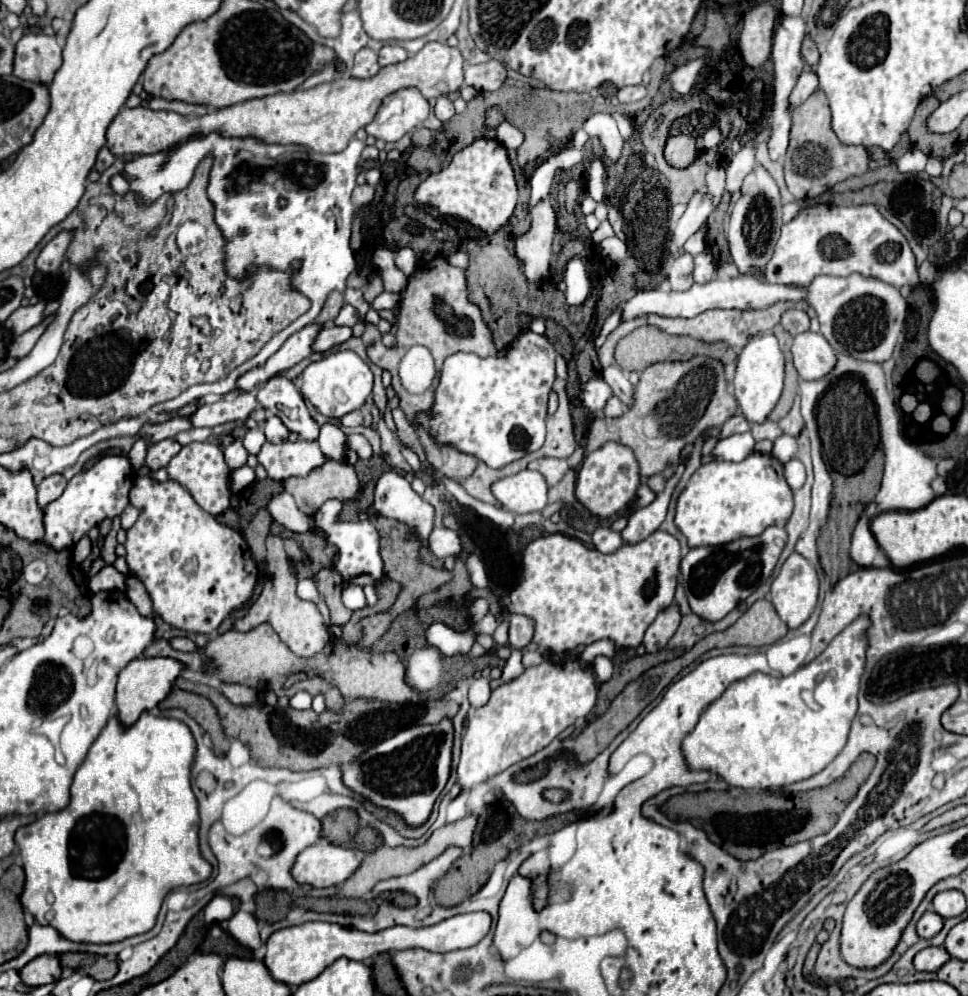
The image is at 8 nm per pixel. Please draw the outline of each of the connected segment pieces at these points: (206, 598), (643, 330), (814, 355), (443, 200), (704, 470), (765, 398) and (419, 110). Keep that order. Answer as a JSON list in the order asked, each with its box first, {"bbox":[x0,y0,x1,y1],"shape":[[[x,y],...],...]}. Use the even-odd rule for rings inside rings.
[{"bbox":[124,472,257,634],"shape":[[[149,472],[149,474],[145,474],[145,476],[137,476],[137,482],[135,482],[135,484],[137,484],[139,490],[137,490],[135,500],[131,500],[131,502],[139,504],[139,506],[137,506],[137,508],[139,508],[139,518],[137,518],[137,522],[127,530],[127,540],[125,540],[124,543],[125,548],[127,548],[125,560],[127,566],[129,566],[129,574],[133,574],[135,578],[139,578],[139,580],[143,582],[147,594],[151,596],[151,602],[153,602],[155,612],[157,612],[167,624],[171,624],[171,626],[177,628],[177,630],[185,630],[185,632],[193,632],[193,634],[215,634],[217,626],[227,618],[227,614],[229,614],[231,610],[235,610],[235,608],[241,608],[241,606],[251,598],[253,588],[255,588],[257,583],[257,564],[255,564],[255,560],[251,558],[251,552],[249,552],[249,548],[247,548],[247,542],[243,540],[243,534],[241,534],[239,530],[233,530],[233,528],[217,522],[211,514],[207,514],[179,482],[173,482],[173,480],[155,482],[153,476],[151,476],[151,472]]]},{"bbox":[615,326,735,372],"shape":[[[641,326],[637,330],[633,330],[631,334],[627,334],[625,338],[621,338],[615,346],[615,362],[623,368],[623,370],[637,370],[641,372],[643,368],[655,364],[655,362],[667,362],[667,360],[689,360],[695,354],[705,354],[711,358],[721,360],[723,364],[735,362],[735,352],[733,348],[729,348],[725,342],[701,342],[695,340],[691,336],[671,336],[665,334],[663,330],[659,330],[657,326]]]},{"bbox":[791,332,835,380],"shape":[[[815,332],[797,334],[791,352],[795,368],[803,380],[823,378],[835,366],[835,352],[831,344]]]},{"bbox":[415,140,517,234],"shape":[[[475,140],[471,146],[457,152],[445,170],[421,182],[415,200],[435,206],[441,214],[463,218],[487,234],[495,234],[511,218],[517,204],[517,184],[507,150],[497,140]]]},{"bbox":[675,452,793,548],"shape":[[[753,452],[741,462],[715,460],[703,464],[677,500],[675,524],[691,548],[719,546],[735,536],[759,536],[767,524],[785,526],[793,512],[793,492],[783,476],[783,464],[771,454]]]},{"bbox":[733,334,783,424],"shape":[[[753,334],[737,356],[737,368],[733,376],[733,394],[739,402],[739,410],[751,424],[761,424],[775,408],[783,390],[783,352],[773,334]]]},{"bbox":[365,88,429,142],"shape":[[[417,88],[397,90],[383,100],[373,122],[365,126],[365,132],[373,138],[383,138],[385,142],[397,142],[413,128],[421,126],[429,116],[429,110],[429,102]]]}]

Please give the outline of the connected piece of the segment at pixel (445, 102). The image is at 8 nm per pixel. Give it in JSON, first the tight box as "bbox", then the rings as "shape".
{"bbox":[433,96,455,122],"shape":[[[441,96],[441,98],[437,98],[437,104],[435,104],[433,112],[435,112],[435,116],[437,116],[441,122],[449,122],[449,120],[455,116],[453,102],[451,102],[447,96]]]}

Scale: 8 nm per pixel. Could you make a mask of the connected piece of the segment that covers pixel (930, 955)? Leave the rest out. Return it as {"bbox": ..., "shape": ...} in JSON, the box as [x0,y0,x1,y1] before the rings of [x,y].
{"bbox":[913,946,951,972],"shape":[[[931,946],[931,948],[923,948],[921,952],[915,954],[913,958],[913,966],[921,972],[935,972],[939,970],[951,956],[947,954],[947,950],[943,946]]]}

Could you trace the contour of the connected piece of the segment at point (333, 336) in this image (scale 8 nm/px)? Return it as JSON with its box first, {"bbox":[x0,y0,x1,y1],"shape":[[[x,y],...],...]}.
{"bbox":[313,326,353,352],"shape":[[[325,326],[319,336],[315,338],[315,344],[313,344],[313,350],[315,352],[327,352],[331,350],[333,346],[349,340],[353,336],[353,330],[349,326]]]}

